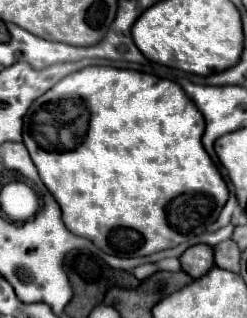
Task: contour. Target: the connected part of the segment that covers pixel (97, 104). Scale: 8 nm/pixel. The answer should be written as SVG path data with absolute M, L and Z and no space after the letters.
M85 67L77 73L71 73L69 77L63 77L53 89L49 89L45 95L41 95L27 111L25 123L23 123L23 143L29 149L29 155L39 171L41 181L45 187L51 191L51 195L57 199L61 211L63 211L63 221L67 229L79 237L91 239L101 251L117 257L143 257L151 255L169 247L175 247L195 235L205 233L209 225L213 225L229 197L227 185L207 155L201 137L205 133L205 119L195 107L195 103L185 95L185 91L169 81L169 79L159 79L155 75L147 75L141 71L131 71L131 69L115 69L115 67Z

